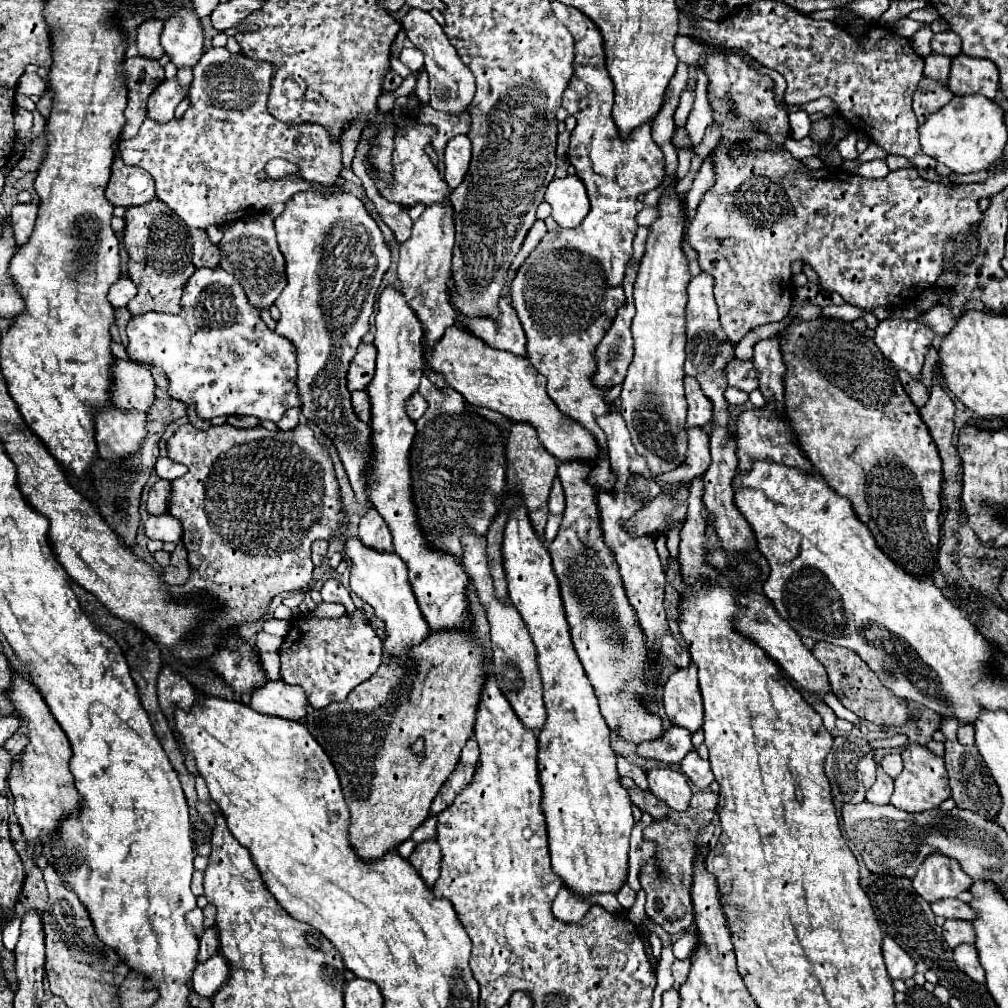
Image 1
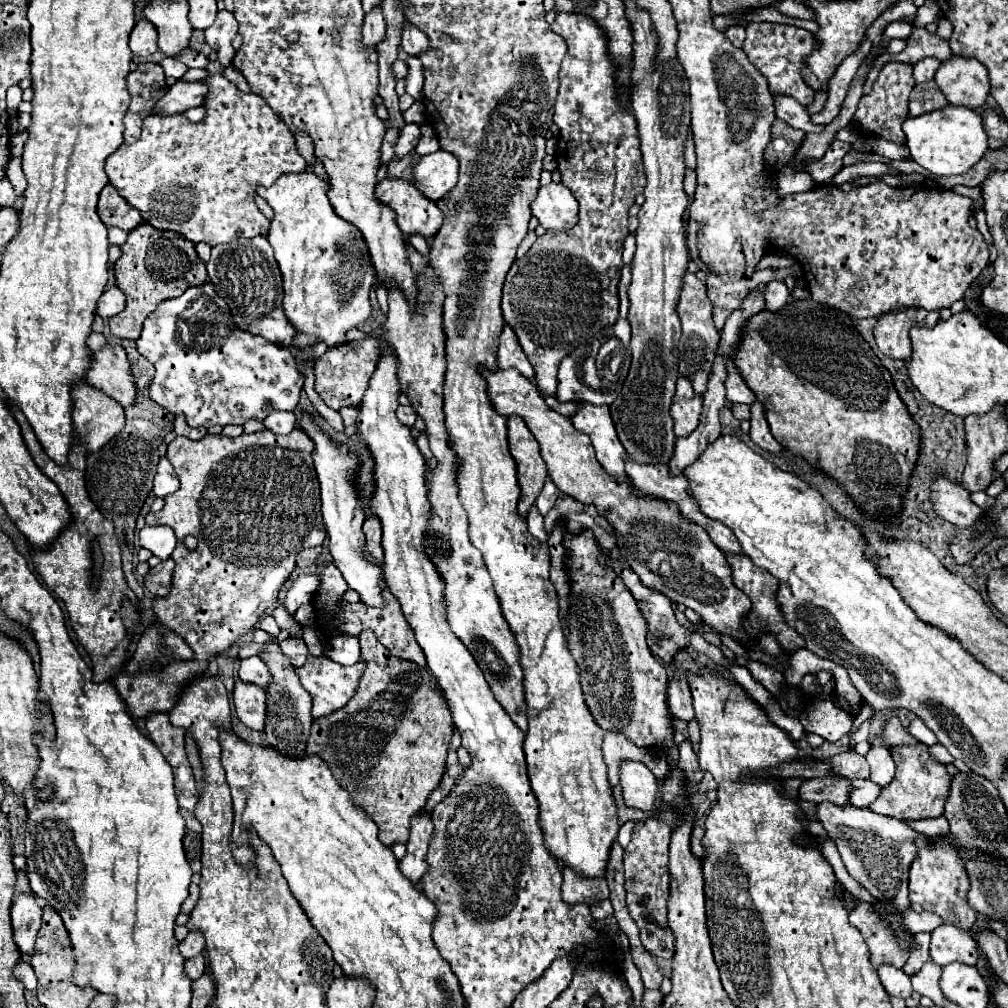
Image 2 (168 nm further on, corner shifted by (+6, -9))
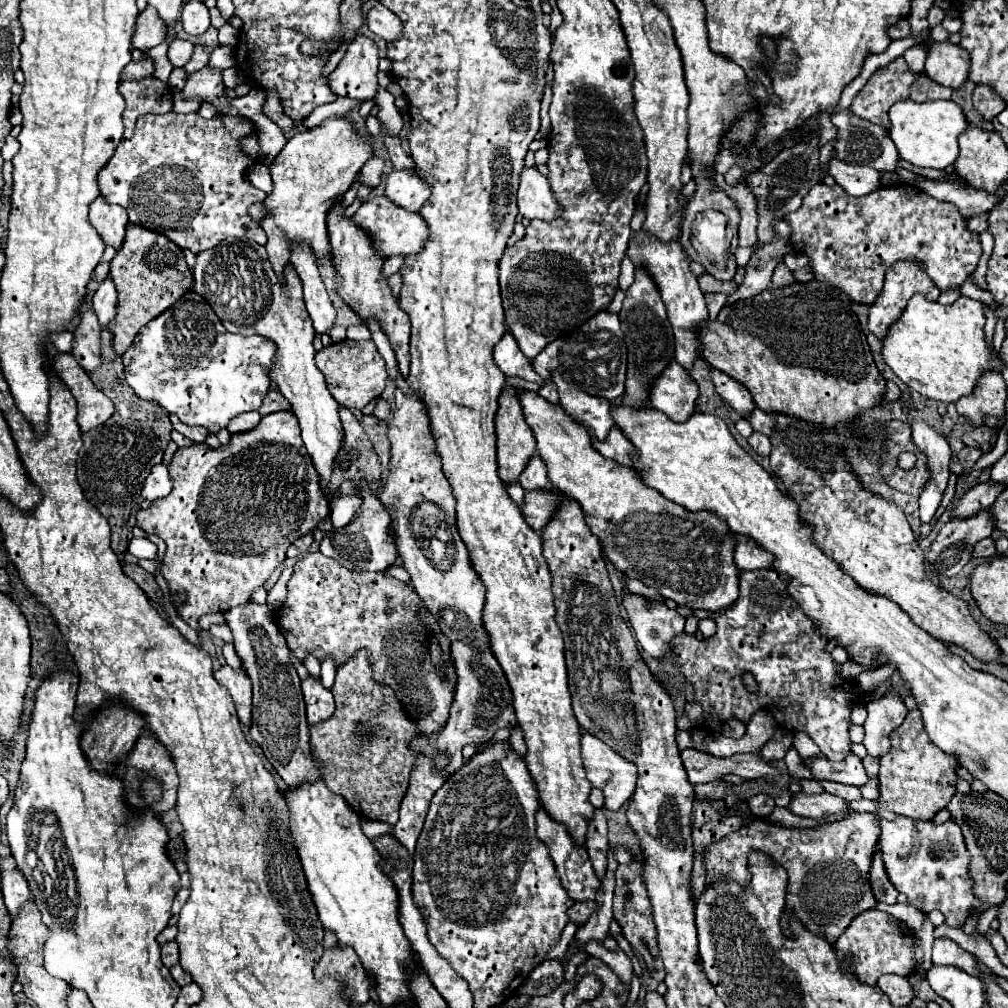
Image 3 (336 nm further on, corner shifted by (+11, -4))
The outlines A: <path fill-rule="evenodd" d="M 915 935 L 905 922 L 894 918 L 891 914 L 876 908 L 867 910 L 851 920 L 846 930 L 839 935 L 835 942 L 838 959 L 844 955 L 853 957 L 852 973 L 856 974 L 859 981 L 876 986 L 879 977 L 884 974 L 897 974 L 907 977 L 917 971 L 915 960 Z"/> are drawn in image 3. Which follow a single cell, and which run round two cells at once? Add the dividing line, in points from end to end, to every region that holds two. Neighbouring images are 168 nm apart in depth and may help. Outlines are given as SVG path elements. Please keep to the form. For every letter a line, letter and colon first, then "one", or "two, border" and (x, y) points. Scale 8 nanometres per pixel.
A: one

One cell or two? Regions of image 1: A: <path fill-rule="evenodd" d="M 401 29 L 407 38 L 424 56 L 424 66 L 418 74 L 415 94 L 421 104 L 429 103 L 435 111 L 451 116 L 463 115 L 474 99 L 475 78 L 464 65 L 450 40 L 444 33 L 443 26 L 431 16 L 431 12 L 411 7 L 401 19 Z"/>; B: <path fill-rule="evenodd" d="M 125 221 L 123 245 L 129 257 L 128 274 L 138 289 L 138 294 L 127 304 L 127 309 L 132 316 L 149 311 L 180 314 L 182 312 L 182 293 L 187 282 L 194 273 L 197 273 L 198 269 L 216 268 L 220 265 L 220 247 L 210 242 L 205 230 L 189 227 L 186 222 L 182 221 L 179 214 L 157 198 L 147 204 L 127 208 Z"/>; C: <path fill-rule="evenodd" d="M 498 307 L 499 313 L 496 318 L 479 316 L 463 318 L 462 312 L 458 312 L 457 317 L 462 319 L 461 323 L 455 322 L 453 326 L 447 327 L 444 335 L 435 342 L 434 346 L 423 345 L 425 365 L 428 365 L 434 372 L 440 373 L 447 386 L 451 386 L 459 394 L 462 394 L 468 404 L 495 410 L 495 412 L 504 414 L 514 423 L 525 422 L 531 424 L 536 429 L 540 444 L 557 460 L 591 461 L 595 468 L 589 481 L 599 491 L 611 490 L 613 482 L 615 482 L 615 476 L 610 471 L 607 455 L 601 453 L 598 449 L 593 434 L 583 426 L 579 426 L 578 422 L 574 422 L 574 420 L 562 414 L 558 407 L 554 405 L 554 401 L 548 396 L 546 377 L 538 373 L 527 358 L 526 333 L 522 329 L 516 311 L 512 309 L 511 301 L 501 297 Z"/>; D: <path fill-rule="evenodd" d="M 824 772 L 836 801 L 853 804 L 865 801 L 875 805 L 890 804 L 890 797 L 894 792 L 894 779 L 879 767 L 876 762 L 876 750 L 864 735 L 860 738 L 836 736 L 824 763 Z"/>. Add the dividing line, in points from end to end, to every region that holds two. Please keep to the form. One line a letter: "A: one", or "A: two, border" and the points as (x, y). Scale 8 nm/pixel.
A: two, border (424, 68), (428, 77), (429, 102)
B: one
C: two, border (460, 323), (491, 347), (526, 356)
D: two, border (879, 767), (876, 770), (876, 777), (871, 787), (865, 793), (866, 800)

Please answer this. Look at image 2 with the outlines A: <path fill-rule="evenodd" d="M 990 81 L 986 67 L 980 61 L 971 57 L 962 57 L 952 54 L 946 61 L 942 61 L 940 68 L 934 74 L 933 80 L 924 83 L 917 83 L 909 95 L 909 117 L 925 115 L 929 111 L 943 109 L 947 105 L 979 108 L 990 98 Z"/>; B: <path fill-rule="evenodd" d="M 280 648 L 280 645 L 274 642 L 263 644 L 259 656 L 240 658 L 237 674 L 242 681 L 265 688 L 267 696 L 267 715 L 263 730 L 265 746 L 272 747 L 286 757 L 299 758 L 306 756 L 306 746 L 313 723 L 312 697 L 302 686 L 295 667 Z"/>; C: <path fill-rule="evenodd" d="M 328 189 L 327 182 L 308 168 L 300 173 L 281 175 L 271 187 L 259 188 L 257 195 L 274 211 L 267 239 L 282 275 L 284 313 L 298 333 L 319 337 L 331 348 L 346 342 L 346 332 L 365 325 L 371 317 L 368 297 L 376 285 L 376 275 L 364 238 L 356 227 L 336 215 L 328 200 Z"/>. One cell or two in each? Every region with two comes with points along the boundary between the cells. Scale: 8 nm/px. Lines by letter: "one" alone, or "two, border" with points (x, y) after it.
A: two, border (933, 79), (940, 91), (949, 103)
B: two, border (259, 655), (270, 676), (268, 684), (264, 687)
C: one

